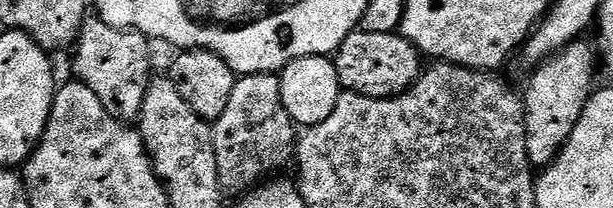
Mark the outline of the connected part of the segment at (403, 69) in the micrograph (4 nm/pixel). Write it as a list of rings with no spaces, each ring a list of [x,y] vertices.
[[[357,30],[345,38],[340,49],[334,54],[341,89],[375,100],[400,96],[413,88],[420,79],[420,60],[422,61],[420,51],[406,37],[396,32],[370,34]]]

